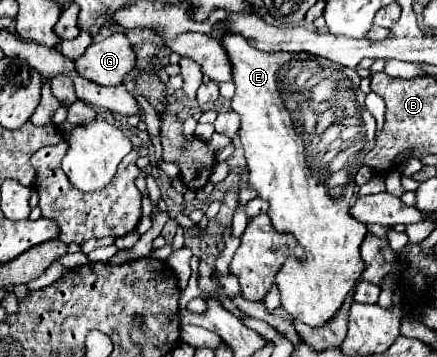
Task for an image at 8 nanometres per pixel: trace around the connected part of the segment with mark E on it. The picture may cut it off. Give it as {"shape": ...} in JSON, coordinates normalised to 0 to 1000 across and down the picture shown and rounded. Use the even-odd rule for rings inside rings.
{"shape":[[[517,92],[508,126],[531,176],[540,266],[531,277],[531,311],[549,322],[549,395],[572,473],[572,518],[590,535],[590,552],[618,569],[613,608],[627,625],[627,641],[641,653],[664,653],[700,703],[700,731],[659,725],[632,776],[641,810],[645,860],[682,899],[709,916],[737,916],[760,899],[773,866],[783,860],[796,821],[815,804],[833,765],[833,731],[824,720],[824,686],[842,636],[810,619],[801,602],[801,569],[810,546],[810,490],[828,468],[833,434],[856,412],[860,339],[833,294],[833,261],[824,255],[824,216],[810,193],[755,176],[751,165],[705,154],[705,148],[600,148],[586,132],[568,126],[554,98]],[[746,249],[773,249],[764,266]],[[728,333],[801,333],[792,345],[769,339],[778,356],[815,356],[805,389],[773,384],[773,401],[755,401],[746,423],[732,423],[737,361],[728,361]]]}

